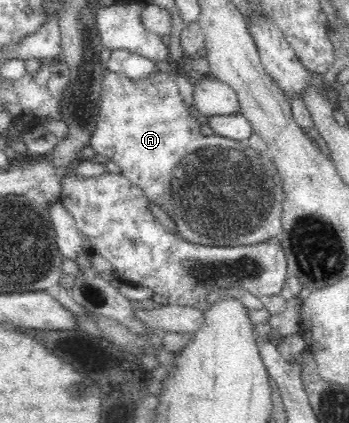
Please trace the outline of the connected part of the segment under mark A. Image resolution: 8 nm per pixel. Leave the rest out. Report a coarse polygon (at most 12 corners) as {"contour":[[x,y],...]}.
{"contour":[[106,71],[90,139],[199,246],[280,238],[283,181],[174,82]]}

